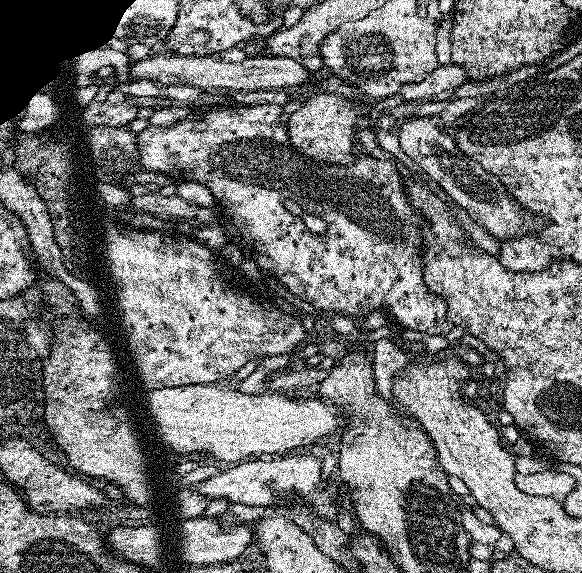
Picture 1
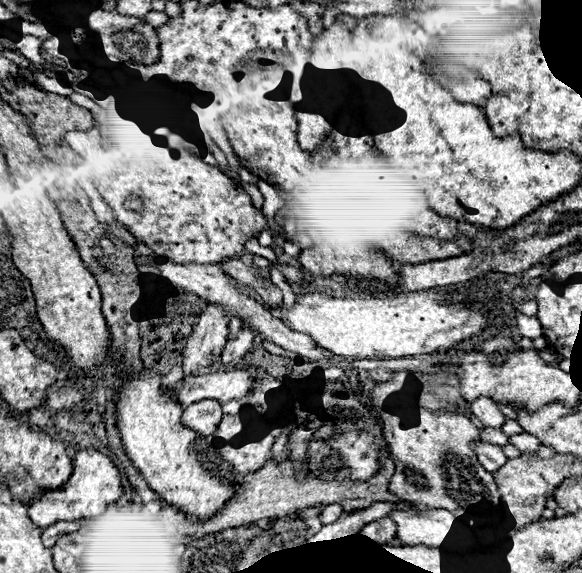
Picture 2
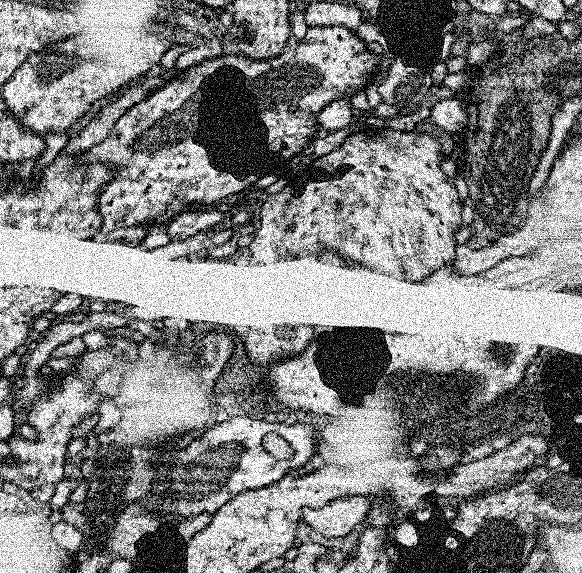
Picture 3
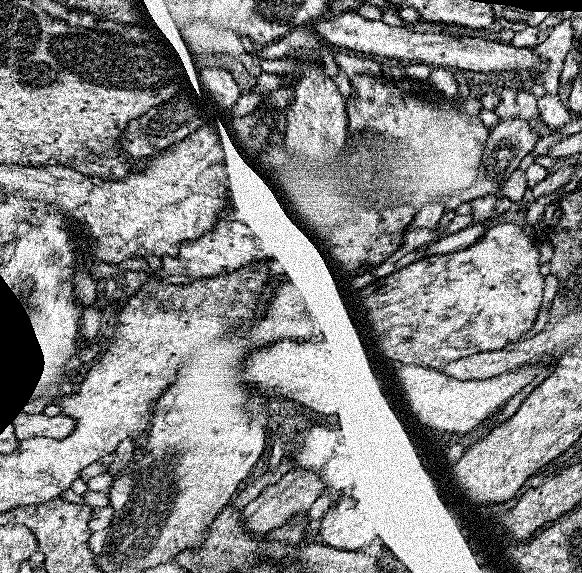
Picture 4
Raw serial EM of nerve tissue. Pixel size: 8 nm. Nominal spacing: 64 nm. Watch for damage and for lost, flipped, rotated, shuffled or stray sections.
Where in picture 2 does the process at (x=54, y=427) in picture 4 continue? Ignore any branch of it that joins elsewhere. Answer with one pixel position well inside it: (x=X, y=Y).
(x=525, y=380)

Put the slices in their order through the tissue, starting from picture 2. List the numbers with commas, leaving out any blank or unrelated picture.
2, 4, 1, 3

